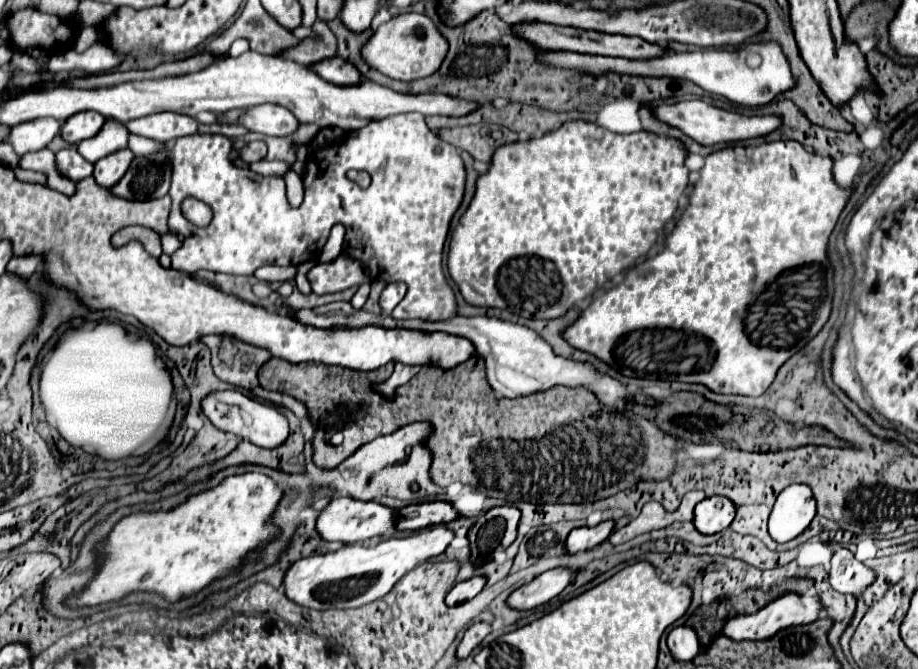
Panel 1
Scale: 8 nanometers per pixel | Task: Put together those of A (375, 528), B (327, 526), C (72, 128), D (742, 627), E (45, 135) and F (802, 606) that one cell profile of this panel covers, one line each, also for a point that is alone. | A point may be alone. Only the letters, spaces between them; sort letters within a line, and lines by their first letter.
A B
C
D F
E

